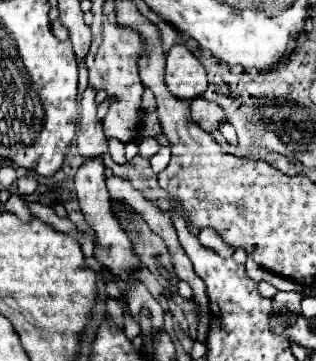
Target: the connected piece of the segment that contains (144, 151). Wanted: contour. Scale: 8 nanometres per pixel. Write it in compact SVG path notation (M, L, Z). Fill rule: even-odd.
M140 138L140 142L138 142L138 154L142 158L150 160L158 152L160 152L160 144L154 138Z

